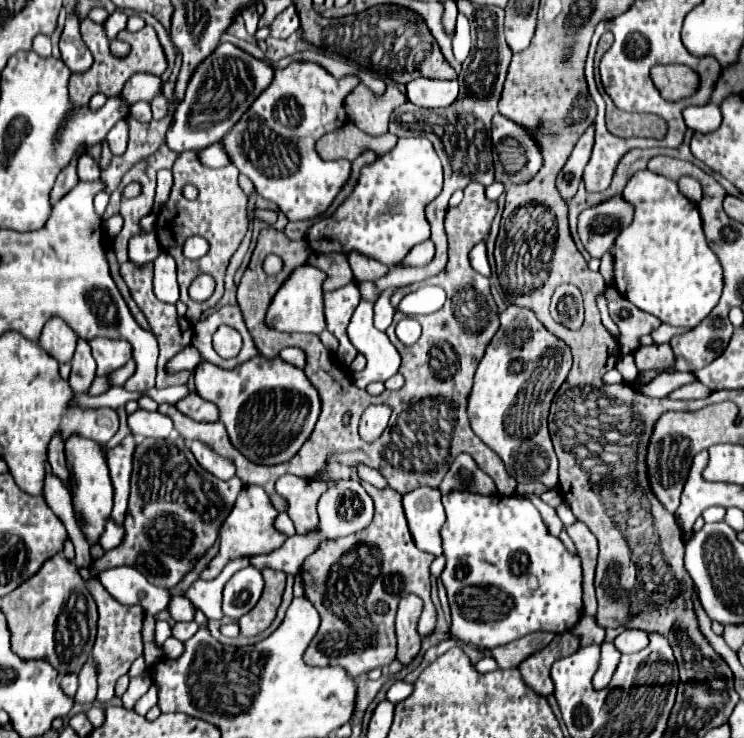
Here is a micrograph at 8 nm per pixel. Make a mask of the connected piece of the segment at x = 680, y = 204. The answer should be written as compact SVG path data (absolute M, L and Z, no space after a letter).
M648 169L636 172L622 194L634 204L636 216L612 248L618 292L664 324L698 326L720 300L724 270L706 242L697 204L679 191L677 182Z

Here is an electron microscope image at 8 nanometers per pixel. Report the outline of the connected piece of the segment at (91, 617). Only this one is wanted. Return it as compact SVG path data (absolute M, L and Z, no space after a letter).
M56 554L48 558L42 564L40 572L32 576L32 580L26 580L20 588L16 588L16 592L8 594L2 600L2 612L8 620L8 630L12 632L12 650L22 660L48 660L60 672L60 676L64 672L80 672L82 664L90 660L92 646L96 640L96 620L98 620L96 604L88 594L88 588L78 572L78 566L66 560L64 556Z

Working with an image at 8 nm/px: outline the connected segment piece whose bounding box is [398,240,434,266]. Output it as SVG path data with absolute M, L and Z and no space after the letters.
M426 240L424 244L418 244L416 248L412 248L412 252L406 256L406 260L402 260L398 266L424 266L434 258L434 244L430 240Z

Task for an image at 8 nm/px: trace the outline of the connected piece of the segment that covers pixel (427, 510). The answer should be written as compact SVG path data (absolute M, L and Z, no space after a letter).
M422 486L404 494L402 502L416 546L424 552L440 556L444 552L440 528L446 520L444 506L440 502L440 490Z

